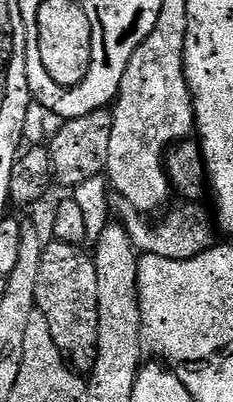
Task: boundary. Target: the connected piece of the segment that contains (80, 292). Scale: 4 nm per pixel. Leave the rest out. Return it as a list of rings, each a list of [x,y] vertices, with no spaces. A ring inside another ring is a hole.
[[[46,242],[39,264],[39,279],[35,284],[36,310],[47,317],[51,337],[61,354],[71,364],[74,371],[88,373],[93,370],[99,349],[99,277],[92,254],[84,246],[76,243]]]

